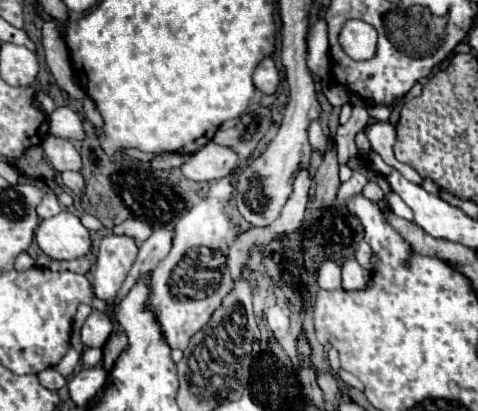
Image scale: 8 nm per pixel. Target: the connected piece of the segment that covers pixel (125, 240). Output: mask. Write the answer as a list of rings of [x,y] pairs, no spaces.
[[[107,234],[101,240],[93,280],[93,290],[97,298],[105,302],[115,298],[137,258],[137,250],[137,242],[129,236]]]

